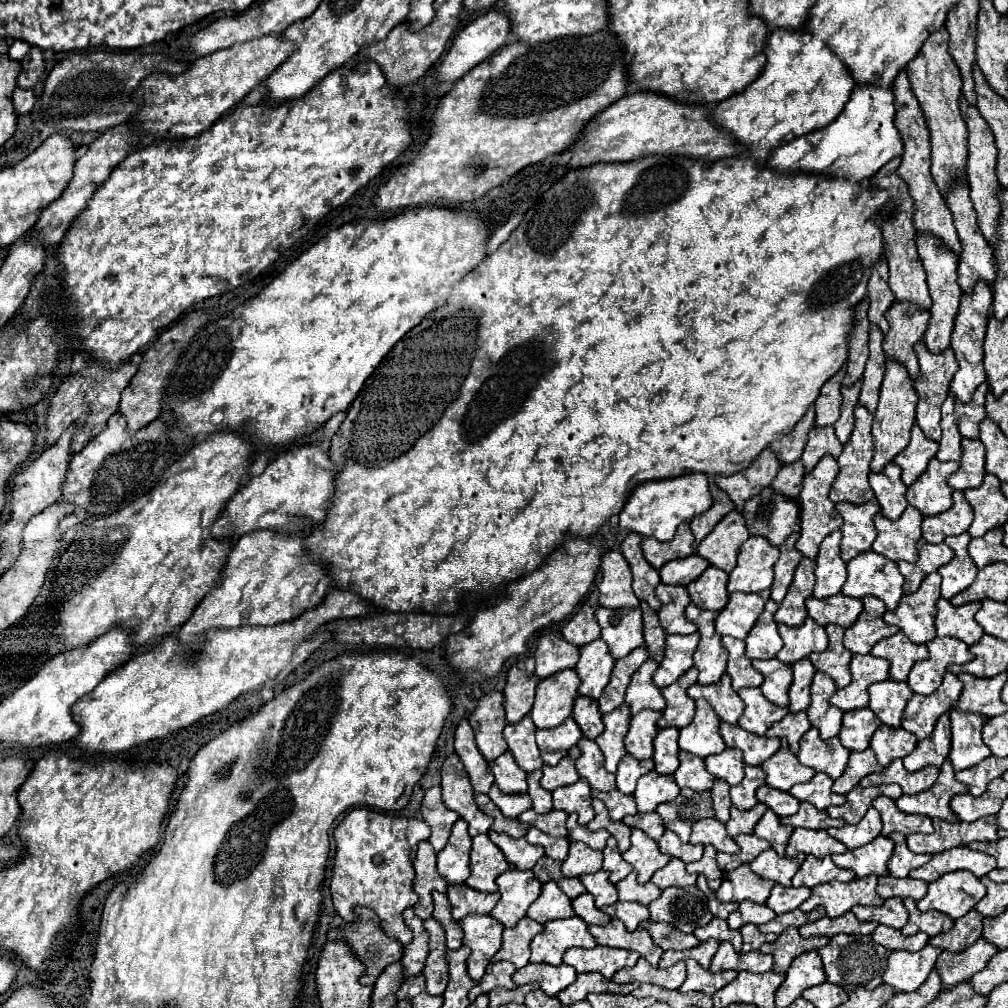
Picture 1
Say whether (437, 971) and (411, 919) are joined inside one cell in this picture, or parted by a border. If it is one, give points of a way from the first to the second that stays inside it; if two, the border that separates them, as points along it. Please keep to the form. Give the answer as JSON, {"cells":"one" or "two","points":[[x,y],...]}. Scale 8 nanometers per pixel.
{"cells":"two","points":[[421,974],[425,966],[426,958],[429,954],[429,934],[424,926],[425,921]]}

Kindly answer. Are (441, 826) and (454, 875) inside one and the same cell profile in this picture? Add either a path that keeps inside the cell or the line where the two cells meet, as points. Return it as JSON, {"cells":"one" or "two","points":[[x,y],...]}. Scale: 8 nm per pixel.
{"cells":"two","points":[[437,853],[441,852],[444,849],[444,846],[446,846],[452,828],[454,827],[456,820],[459,820],[460,818]]}

